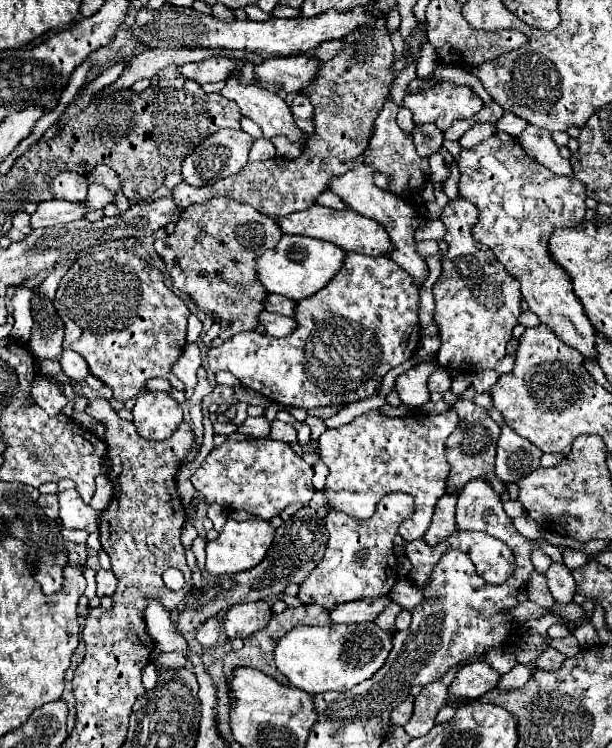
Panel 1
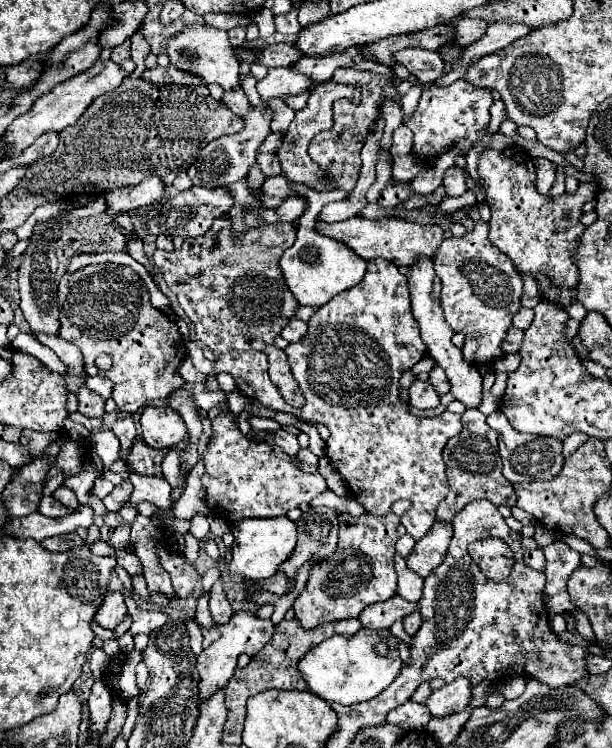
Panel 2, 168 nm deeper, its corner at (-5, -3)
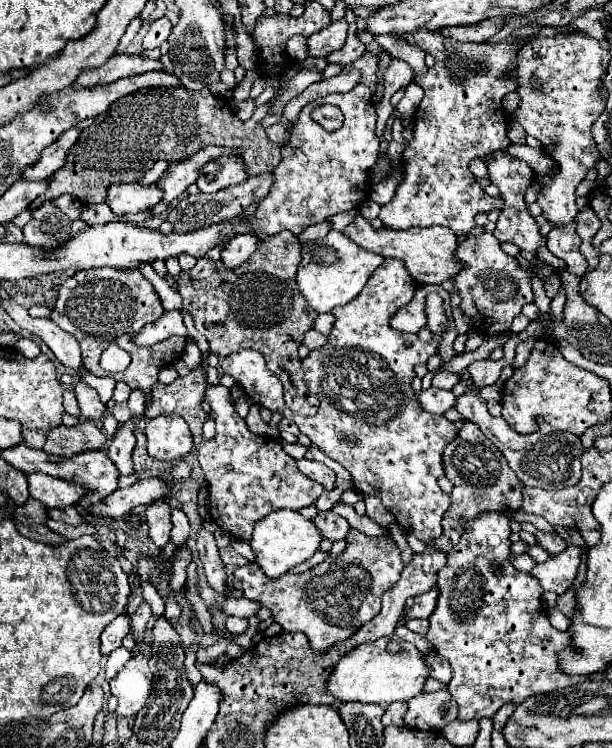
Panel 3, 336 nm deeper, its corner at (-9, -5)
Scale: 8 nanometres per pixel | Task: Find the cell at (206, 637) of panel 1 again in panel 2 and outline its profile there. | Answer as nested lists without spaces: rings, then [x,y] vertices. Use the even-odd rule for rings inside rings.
[[[221,578],[213,584],[209,596],[211,596],[211,600],[209,600],[209,610],[211,610],[213,622],[215,622],[215,624],[225,624],[225,622],[229,622],[229,618],[231,618],[233,612],[231,612],[231,606],[229,606],[227,598],[225,598],[225,590],[223,590],[223,580],[221,580]]]

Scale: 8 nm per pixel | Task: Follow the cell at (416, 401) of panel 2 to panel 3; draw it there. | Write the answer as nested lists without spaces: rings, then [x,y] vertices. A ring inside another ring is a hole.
[[[429,388],[419,394],[419,402],[421,402],[421,408],[431,414],[445,414],[455,404],[455,394],[451,390]]]

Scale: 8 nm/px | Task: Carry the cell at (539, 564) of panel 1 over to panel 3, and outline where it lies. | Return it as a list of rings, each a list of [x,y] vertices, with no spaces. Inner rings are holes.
[[[519,554],[519,556],[513,556],[513,566],[521,572],[531,572],[537,566],[537,562],[529,554]]]

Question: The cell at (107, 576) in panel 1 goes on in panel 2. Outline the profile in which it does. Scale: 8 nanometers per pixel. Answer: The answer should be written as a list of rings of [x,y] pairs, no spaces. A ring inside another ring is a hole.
[[[109,592],[103,606],[99,608],[99,612],[95,614],[95,622],[101,626],[101,628],[107,628],[107,630],[113,630],[119,626],[119,622],[127,616],[127,606],[125,606],[125,600],[119,592]]]

